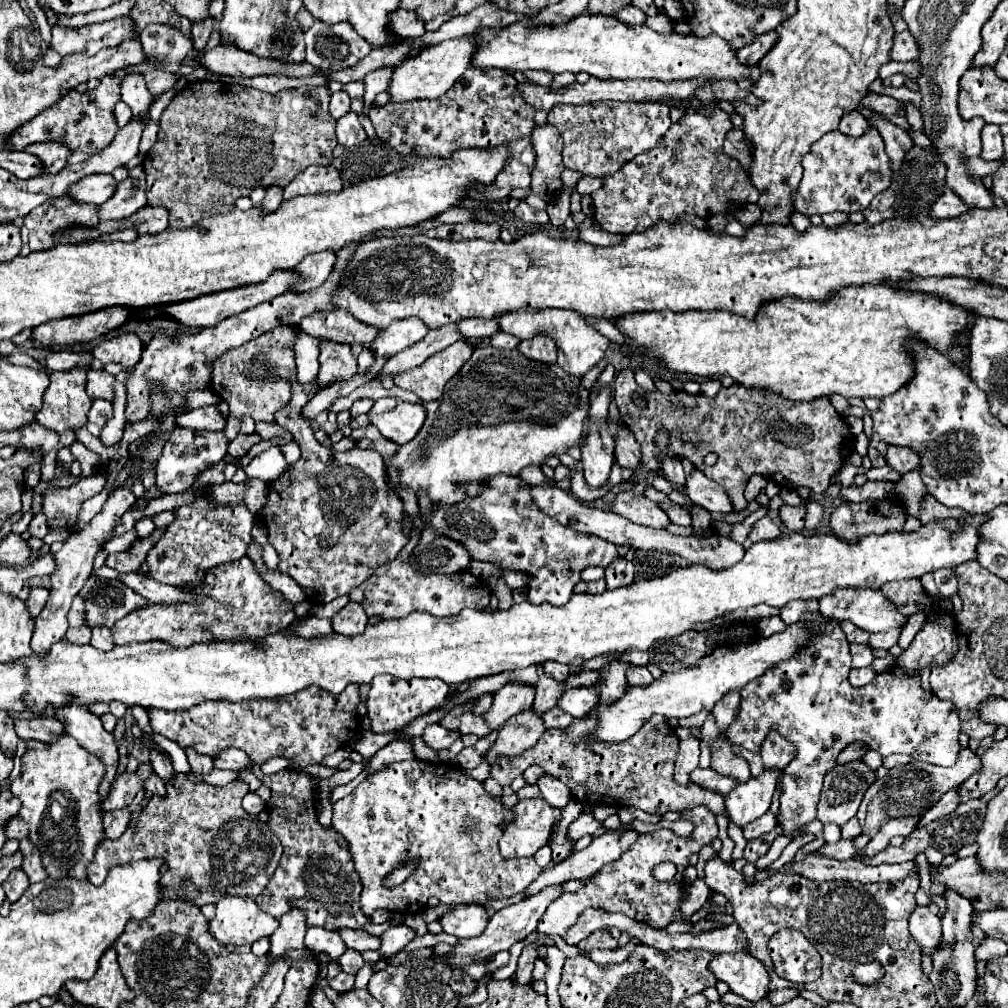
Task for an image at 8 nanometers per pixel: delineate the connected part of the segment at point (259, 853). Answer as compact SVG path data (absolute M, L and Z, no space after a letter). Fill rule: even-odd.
M178 773L166 789L166 797L154 795L150 799L146 811L140 813L136 831L126 829L122 837L100 843L96 859L88 867L88 881L102 885L112 867L142 859L164 859L160 869L160 901L188 901L202 907L232 895L258 897L278 867L282 845L268 823L256 817L250 819L242 809L242 797L250 791L248 785L242 781L232 781L224 787L194 785L186 775Z

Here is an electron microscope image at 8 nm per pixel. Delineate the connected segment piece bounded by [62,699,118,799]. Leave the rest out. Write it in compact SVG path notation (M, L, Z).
M72 699L72 703L64 705L62 715L64 715L66 733L72 735L82 747L86 747L92 755L96 755L104 763L106 773L100 783L100 799L104 799L104 795L108 795L108 787L110 787L112 779L116 779L118 745L116 745L112 733L108 733L102 727L100 717L94 715L80 701L74 703L74 699Z

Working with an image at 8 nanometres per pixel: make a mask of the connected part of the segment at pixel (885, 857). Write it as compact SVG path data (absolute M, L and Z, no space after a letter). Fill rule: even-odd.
M972 799L968 803L962 803L962 805L958 805L956 811L952 811L952 815L946 815L944 819L932 821L930 825L912 831L912 835L908 835L906 841L900 847L888 845L884 851L880 851L878 855L874 855L872 859L862 859L862 861L864 863L904 863L908 859L914 859L916 853L924 853L928 847L940 849L942 855L952 855L962 845L968 845L968 843L974 841L974 837L978 835L978 831L982 827L986 811L988 811L988 803L984 799Z

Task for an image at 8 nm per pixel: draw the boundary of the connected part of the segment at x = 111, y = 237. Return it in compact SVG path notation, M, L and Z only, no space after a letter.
M124 229L124 231L116 231L116 233L104 233L98 237L98 241L134 241L138 235L132 229Z

